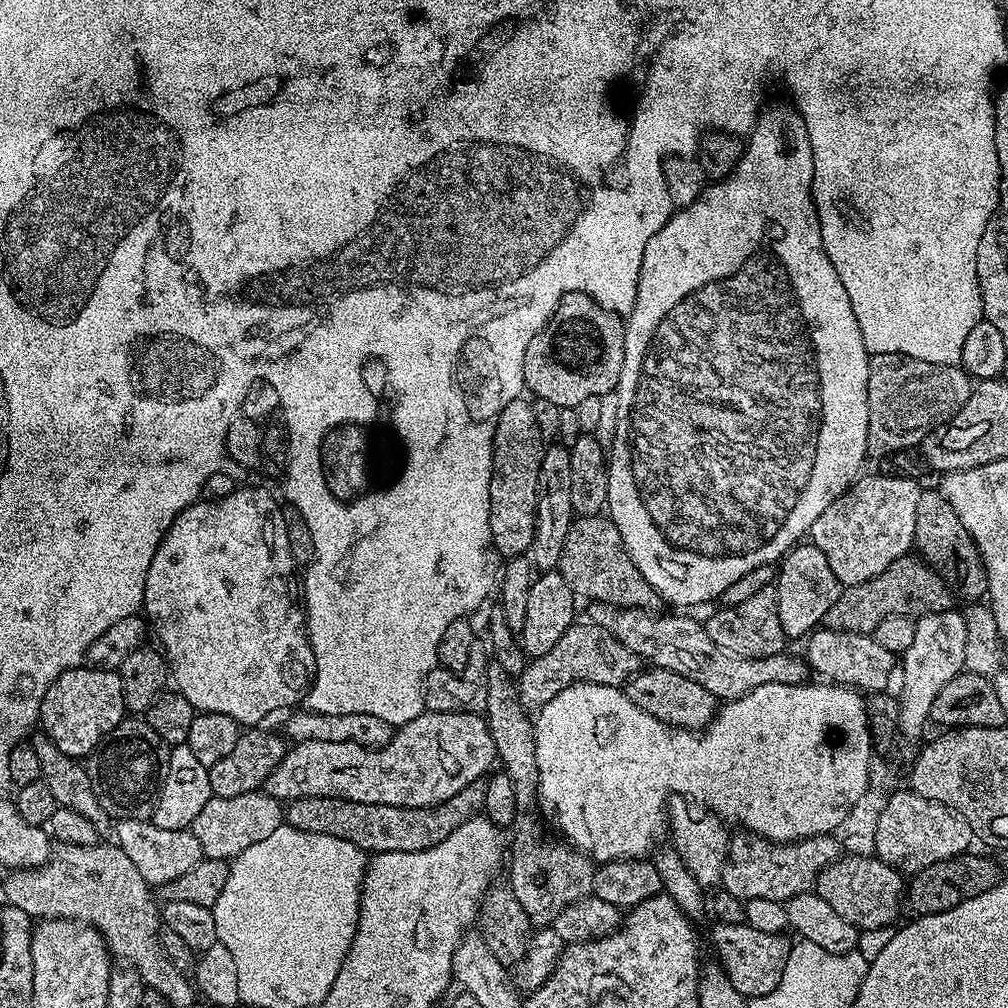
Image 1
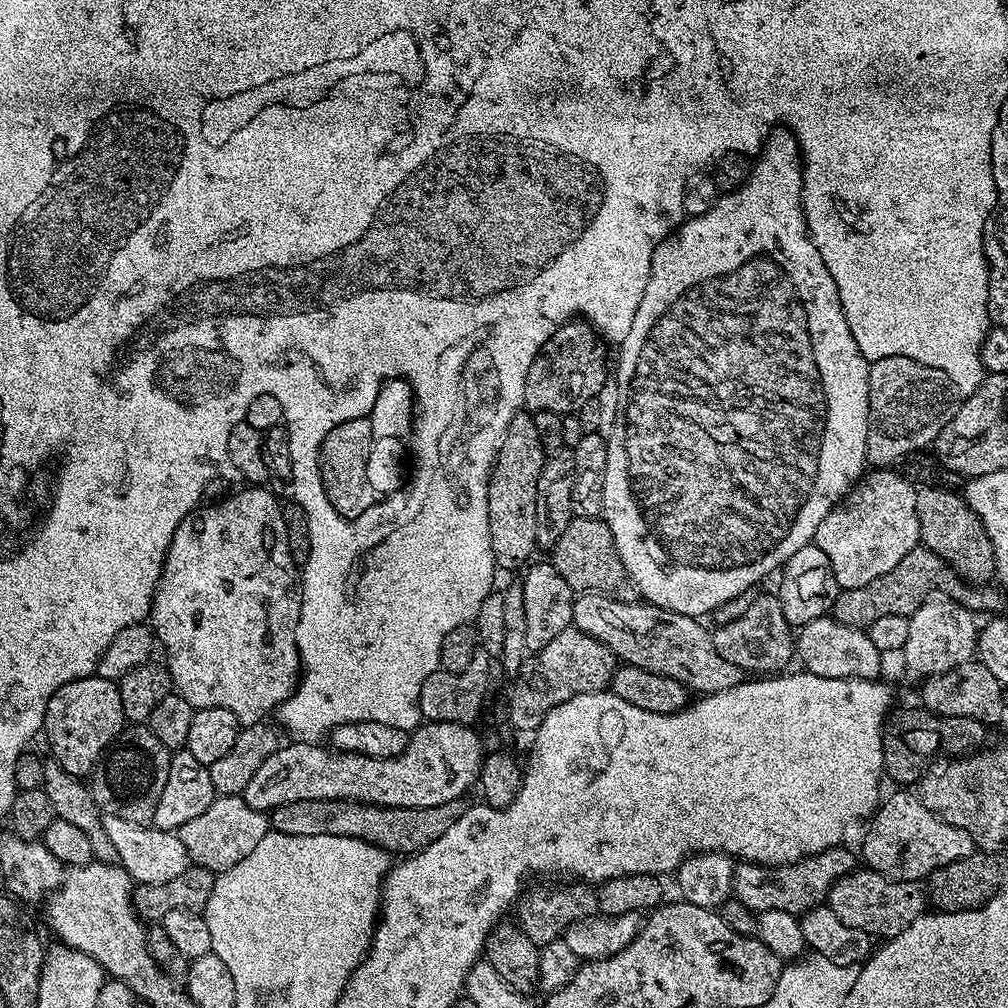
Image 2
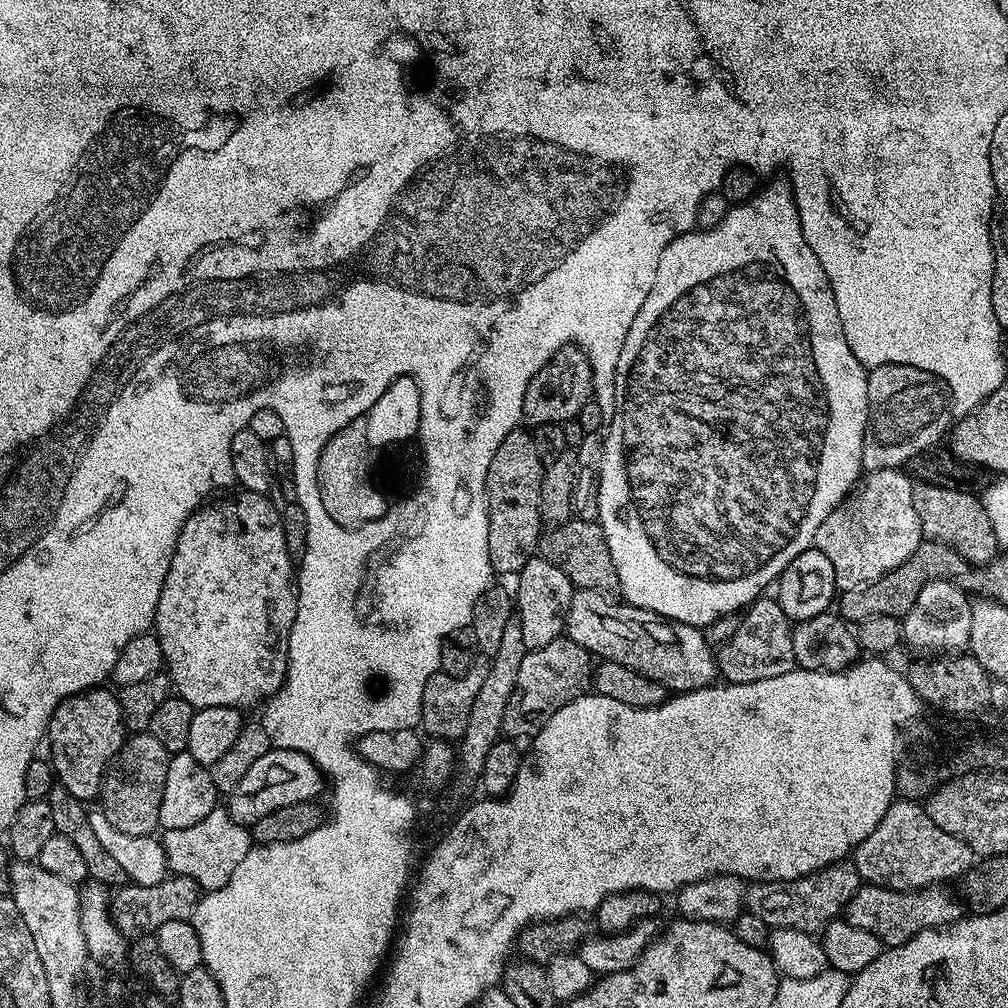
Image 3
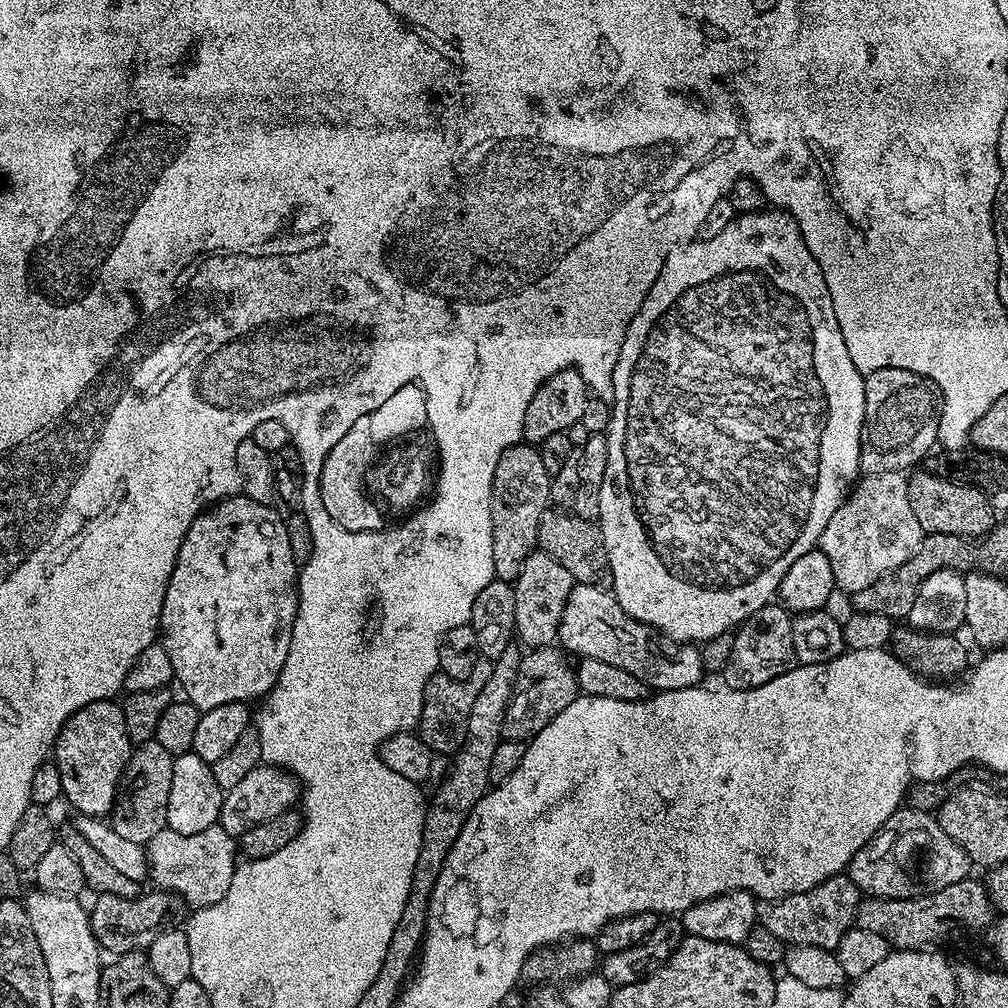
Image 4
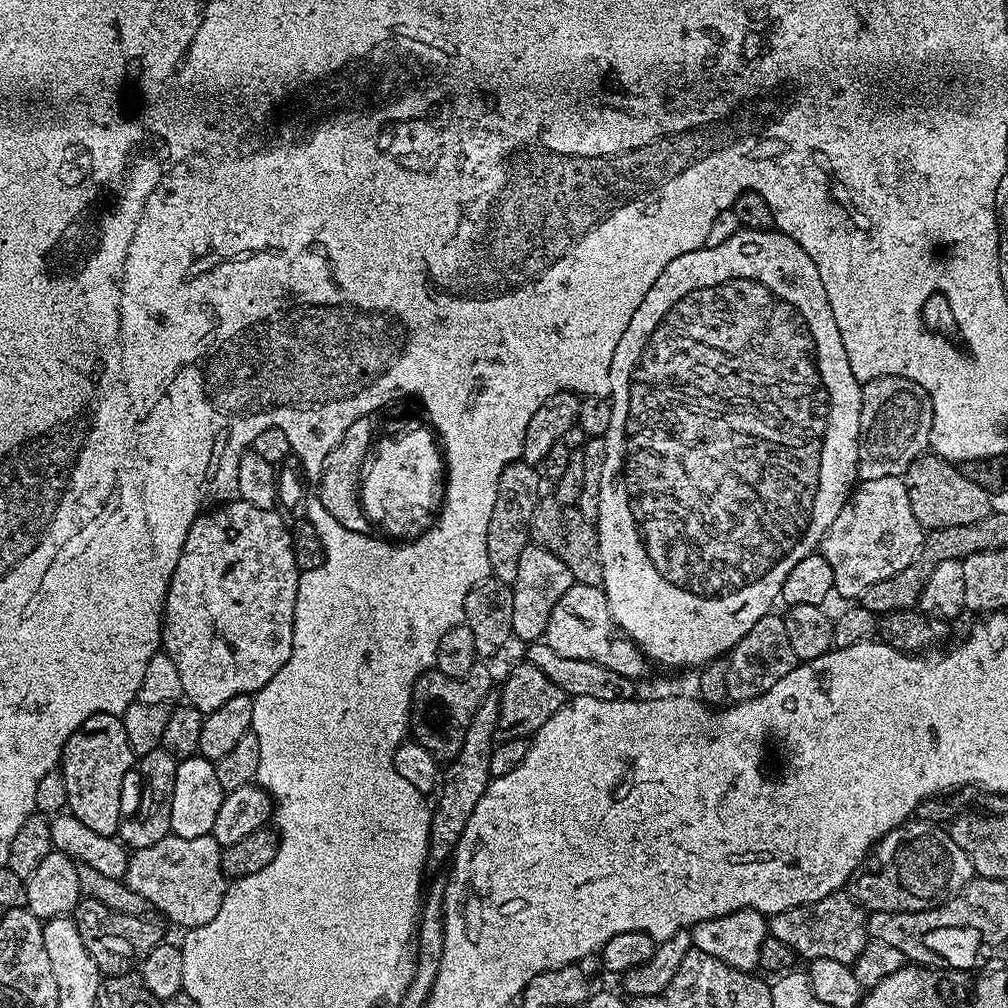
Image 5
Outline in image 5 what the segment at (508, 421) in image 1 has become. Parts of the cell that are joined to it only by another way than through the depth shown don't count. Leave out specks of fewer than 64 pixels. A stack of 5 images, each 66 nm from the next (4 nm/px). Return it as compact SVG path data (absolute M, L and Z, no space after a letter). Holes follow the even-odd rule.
M523 459L507 464L498 478L498 498L494 498L494 514L490 514L486 554L490 558L491 575L509 586L518 578L518 558L530 543L530 518L542 498L540 480L541 473Z

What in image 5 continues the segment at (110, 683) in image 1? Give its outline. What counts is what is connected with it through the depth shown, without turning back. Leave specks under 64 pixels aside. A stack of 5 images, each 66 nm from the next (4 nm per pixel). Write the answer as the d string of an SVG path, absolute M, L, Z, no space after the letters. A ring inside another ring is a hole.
M99 712L86 718L86 722L82 722L80 729L74 734L70 734L58 765L58 771L66 778L67 811L74 818L78 818L78 822L82 822L82 826L89 827L96 834L115 837L119 833L122 819L120 795L124 792L124 779L127 778L131 768L133 771L134 753L126 738L126 726L123 719L105 712Z

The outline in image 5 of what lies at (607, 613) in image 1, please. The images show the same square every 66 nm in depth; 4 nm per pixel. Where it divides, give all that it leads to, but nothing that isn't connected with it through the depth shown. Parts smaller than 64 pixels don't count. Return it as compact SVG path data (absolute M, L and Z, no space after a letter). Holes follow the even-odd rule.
M574 582L570 590L566 590L562 598L558 598L558 606L554 606L554 611L550 613L544 640L554 651L562 654L562 658L582 658L586 662L598 662L598 666L618 670L618 674L633 682L639 681L639 676L650 668L650 661L640 645L614 622L603 587L594 584Z

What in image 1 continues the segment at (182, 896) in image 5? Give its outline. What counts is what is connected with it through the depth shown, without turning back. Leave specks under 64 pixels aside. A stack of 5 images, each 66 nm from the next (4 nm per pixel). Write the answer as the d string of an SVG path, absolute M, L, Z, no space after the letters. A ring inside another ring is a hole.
M263 790L238 794L234 798L213 796L206 802L206 806L202 806L198 818L194 818L190 831L194 834L194 838L198 838L200 851L207 859L231 862L242 854L242 850L254 846L254 842L262 842L262 838L281 831L284 824L284 809L285 805L281 801L275 800L273 796L267 796Z

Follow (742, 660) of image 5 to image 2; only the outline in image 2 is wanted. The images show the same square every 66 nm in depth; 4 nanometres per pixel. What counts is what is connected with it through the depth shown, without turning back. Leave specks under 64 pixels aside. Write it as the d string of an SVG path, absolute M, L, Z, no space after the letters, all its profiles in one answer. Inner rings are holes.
M757 595L750 608L740 618L728 625L717 627L712 632L714 646L728 661L738 666L744 674L776 674L788 664L794 656L794 628L786 622L782 614L779 595Z

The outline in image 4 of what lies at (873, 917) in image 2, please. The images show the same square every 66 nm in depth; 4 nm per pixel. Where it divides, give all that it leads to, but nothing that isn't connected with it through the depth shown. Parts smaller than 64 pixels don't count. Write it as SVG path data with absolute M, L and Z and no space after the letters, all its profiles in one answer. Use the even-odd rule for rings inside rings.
M969 878L962 882L954 882L954 886L946 886L941 892L932 892L929 896L915 896L899 900L898 898L882 898L881 896L869 896L861 899L856 911L855 927L868 930L871 933L881 935L888 945L896 950L924 950L929 946L944 946L947 940L960 940L963 936L972 936L989 927L994 920L992 899L988 896L988 889L975 878Z

